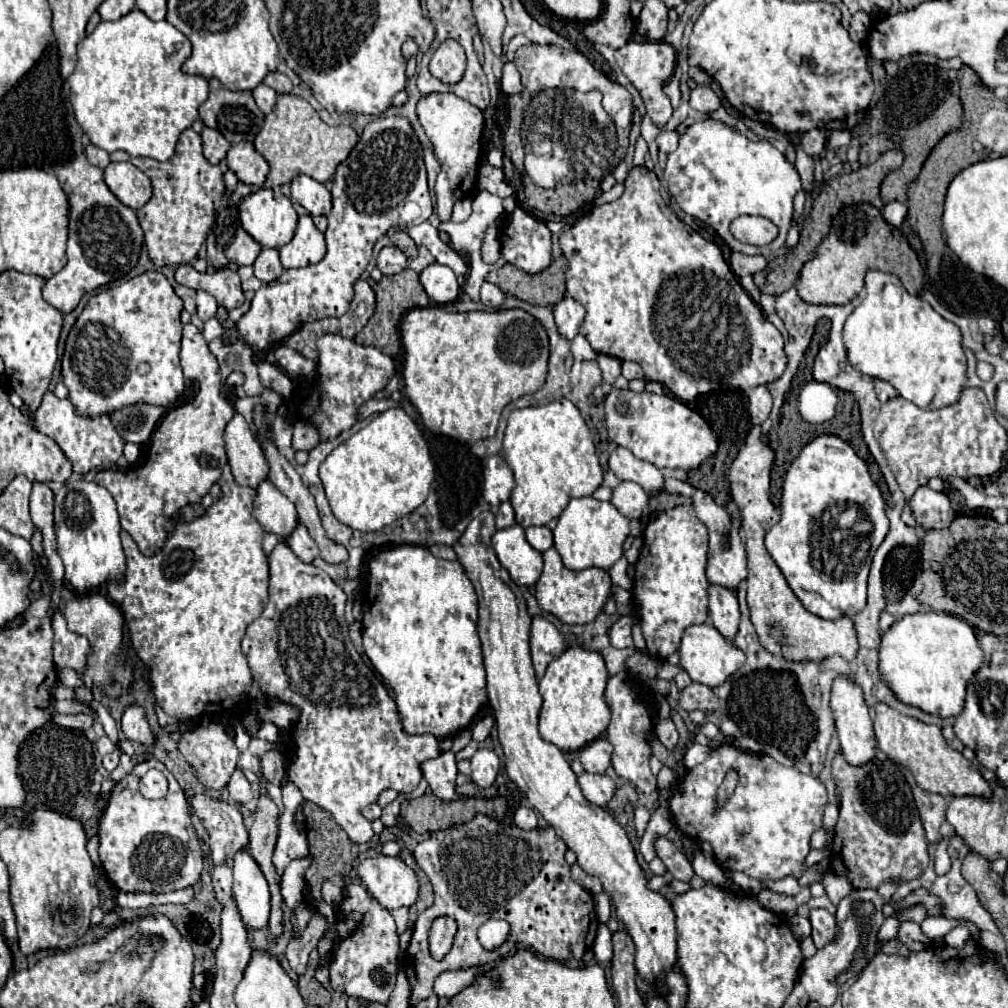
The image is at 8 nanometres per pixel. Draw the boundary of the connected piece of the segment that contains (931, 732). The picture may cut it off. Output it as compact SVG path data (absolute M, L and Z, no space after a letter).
M876 704L876 716L874 716L874 732L878 748L896 764L902 764L908 768L916 780L916 784L926 790L940 796L992 796L990 784L982 778L978 768L968 762L958 750L952 750L948 742L944 742L944 736L938 726L922 724L914 718L902 716L896 710L892 710L886 704Z

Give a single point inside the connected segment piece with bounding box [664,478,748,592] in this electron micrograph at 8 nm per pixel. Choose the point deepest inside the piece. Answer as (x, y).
(727, 558)

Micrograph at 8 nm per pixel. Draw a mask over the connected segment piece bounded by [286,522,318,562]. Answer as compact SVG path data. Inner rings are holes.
M298 522L298 526L294 528L294 532L286 538L286 544L292 548L292 552L304 560L304 562L312 562L316 556L318 556L318 550L316 550L316 542L312 540L312 536L308 534L308 528Z

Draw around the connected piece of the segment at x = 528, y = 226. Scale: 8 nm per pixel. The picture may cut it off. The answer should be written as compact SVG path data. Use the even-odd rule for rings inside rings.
M522 208L512 212L510 224L502 234L502 256L516 268L538 274L550 266L552 244L544 222L532 218Z

